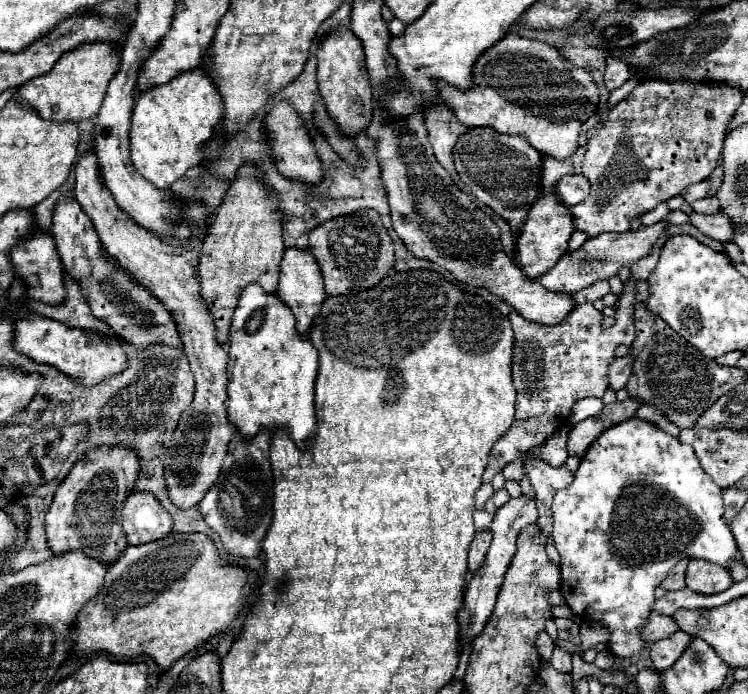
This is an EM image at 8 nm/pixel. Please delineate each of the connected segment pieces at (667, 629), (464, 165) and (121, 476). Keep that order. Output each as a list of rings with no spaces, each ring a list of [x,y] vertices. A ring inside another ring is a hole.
[[[652,613],[648,617],[648,623],[644,625],[644,641],[646,643],[654,643],[654,641],[660,641],[668,635],[672,635],[676,631],[676,623],[672,621],[672,617],[666,617],[666,615],[658,615],[658,613]]]
[[[476,127],[462,135],[462,141],[456,143],[452,157],[462,183],[470,187],[470,191],[496,215],[500,215],[518,235],[528,217],[530,207],[542,191],[542,155],[522,137],[510,137],[494,129]]]
[[[98,447],[96,451],[82,455],[68,477],[58,485],[54,501],[46,513],[50,549],[56,555],[80,549],[88,557],[114,563],[128,545],[120,527],[120,507],[134,491],[138,471],[140,455],[130,447]]]

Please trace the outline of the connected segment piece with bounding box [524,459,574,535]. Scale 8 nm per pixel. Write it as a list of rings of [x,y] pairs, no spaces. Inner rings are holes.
[[[528,459],[524,465],[524,471],[536,493],[536,507],[540,513],[538,525],[546,535],[550,535],[552,533],[552,511],[550,511],[552,497],[556,495],[556,491],[568,487],[574,475],[566,467],[554,469],[542,459]]]

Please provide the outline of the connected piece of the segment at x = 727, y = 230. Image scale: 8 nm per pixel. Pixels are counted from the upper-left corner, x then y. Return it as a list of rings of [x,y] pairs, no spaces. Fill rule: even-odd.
[[[690,215],[690,223],[698,227],[706,237],[718,239],[718,241],[732,241],[732,219],[726,215]]]

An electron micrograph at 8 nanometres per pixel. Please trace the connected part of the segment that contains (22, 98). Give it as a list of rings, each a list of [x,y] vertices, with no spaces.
[[[82,43],[80,47],[64,53],[58,63],[42,77],[30,79],[14,93],[14,101],[28,109],[36,109],[48,121],[80,121],[98,113],[106,95],[108,81],[118,71],[120,55],[112,51],[110,43]]]

